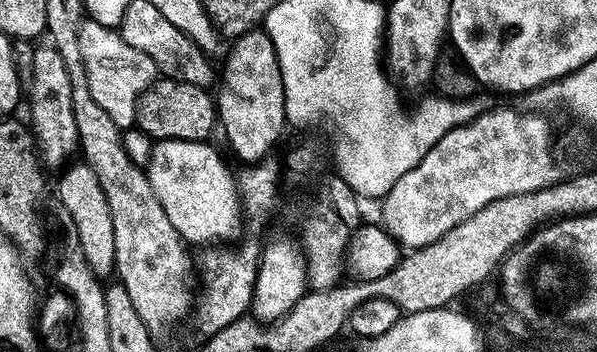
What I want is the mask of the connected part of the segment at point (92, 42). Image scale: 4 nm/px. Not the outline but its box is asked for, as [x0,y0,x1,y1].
[80,22,160,133]

